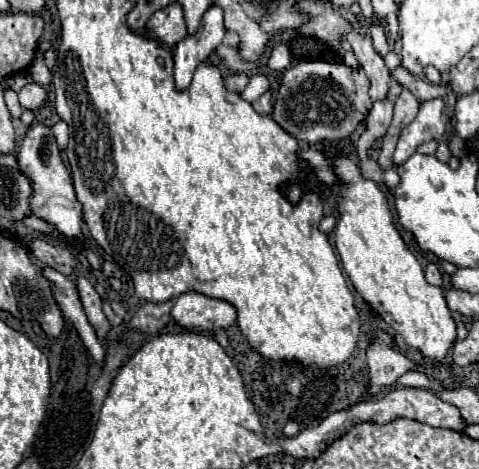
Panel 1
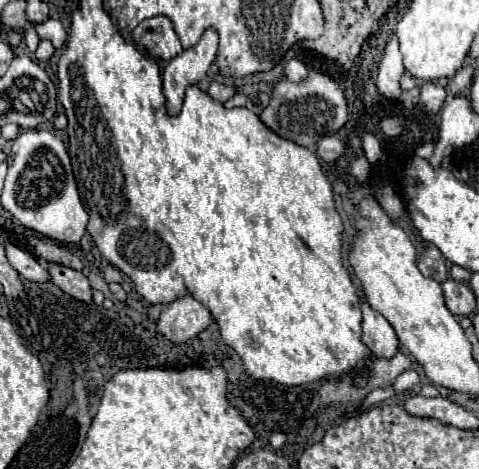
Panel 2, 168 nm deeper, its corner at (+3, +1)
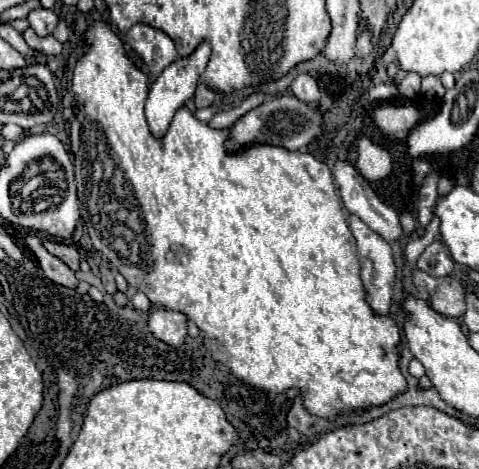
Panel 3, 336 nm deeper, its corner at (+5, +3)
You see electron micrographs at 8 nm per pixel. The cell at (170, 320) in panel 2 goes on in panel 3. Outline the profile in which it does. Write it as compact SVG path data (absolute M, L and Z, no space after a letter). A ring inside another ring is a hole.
M156 309L148 317L148 329L156 339L178 347L188 335L188 317L180 311Z

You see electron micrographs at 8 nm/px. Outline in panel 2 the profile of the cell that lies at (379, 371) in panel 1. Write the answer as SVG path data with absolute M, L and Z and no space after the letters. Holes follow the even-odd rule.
M362 297L362 341L370 347L374 357L384 357L390 359L398 351L398 337L388 323L388 319L380 313L376 313L366 297Z

